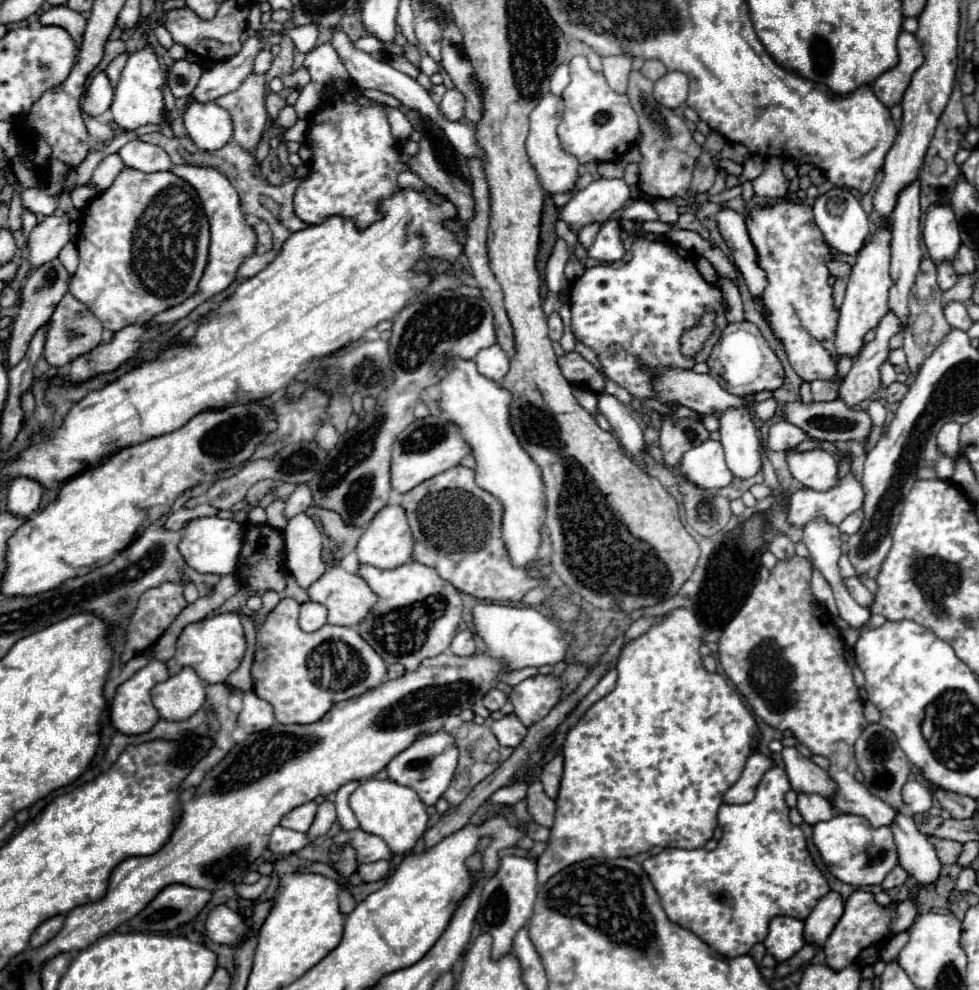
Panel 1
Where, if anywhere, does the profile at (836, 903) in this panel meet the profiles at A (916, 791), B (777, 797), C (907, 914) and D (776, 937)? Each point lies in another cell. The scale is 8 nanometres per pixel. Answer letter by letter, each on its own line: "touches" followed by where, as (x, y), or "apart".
A: apart
B: touches (817, 903)
C: apart
D: touches (803, 932)

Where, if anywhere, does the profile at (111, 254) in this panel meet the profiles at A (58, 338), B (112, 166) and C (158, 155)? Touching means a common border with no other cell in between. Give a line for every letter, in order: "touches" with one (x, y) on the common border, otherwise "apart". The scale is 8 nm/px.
A: touches (89, 309)
B: touches (114, 178)
C: touches (147, 172)

